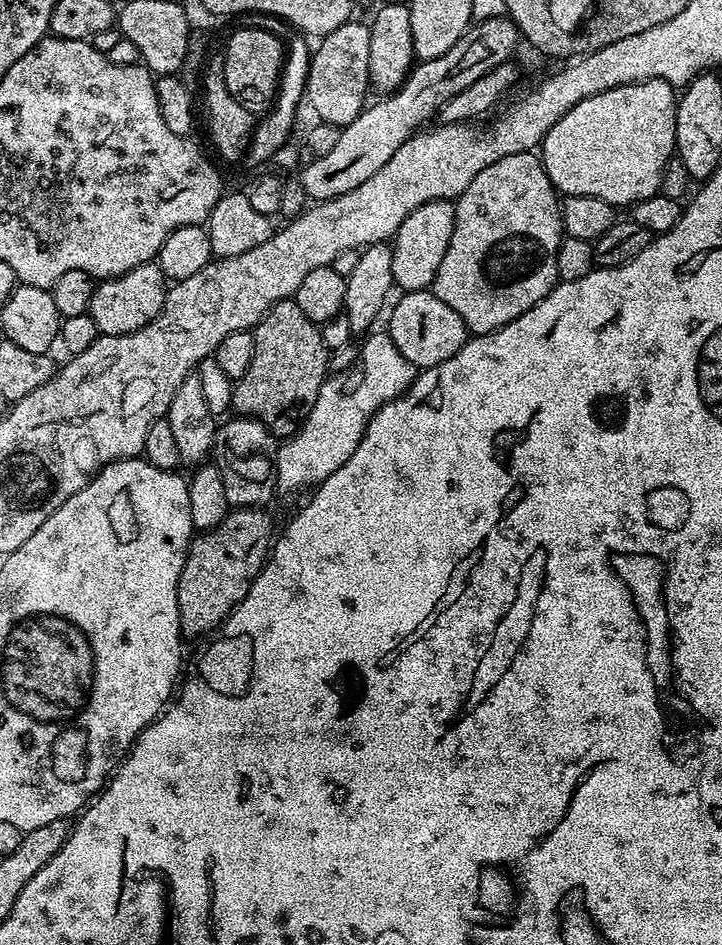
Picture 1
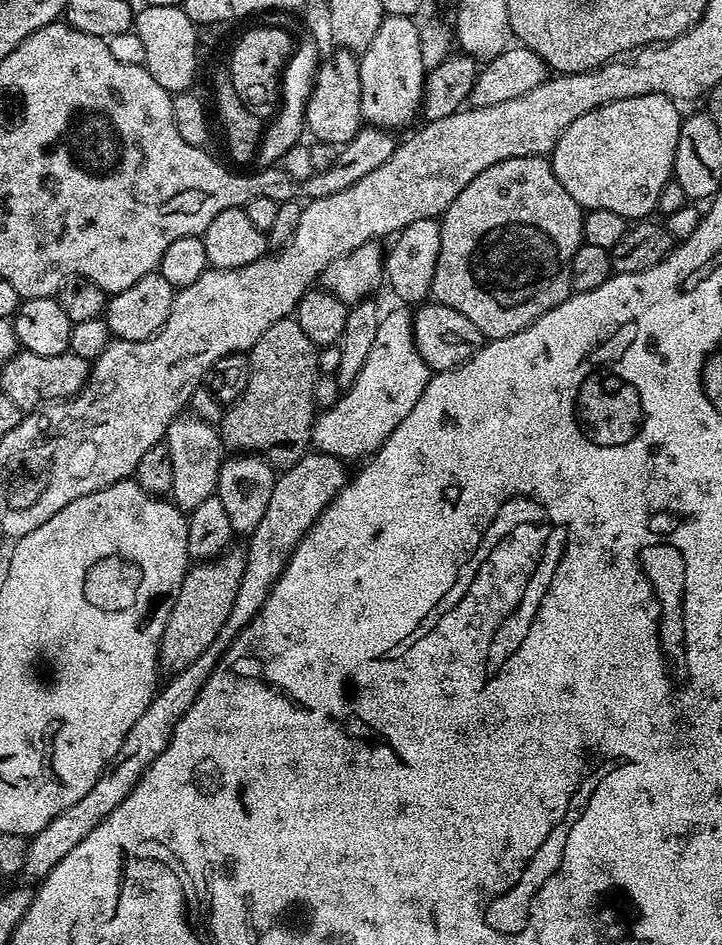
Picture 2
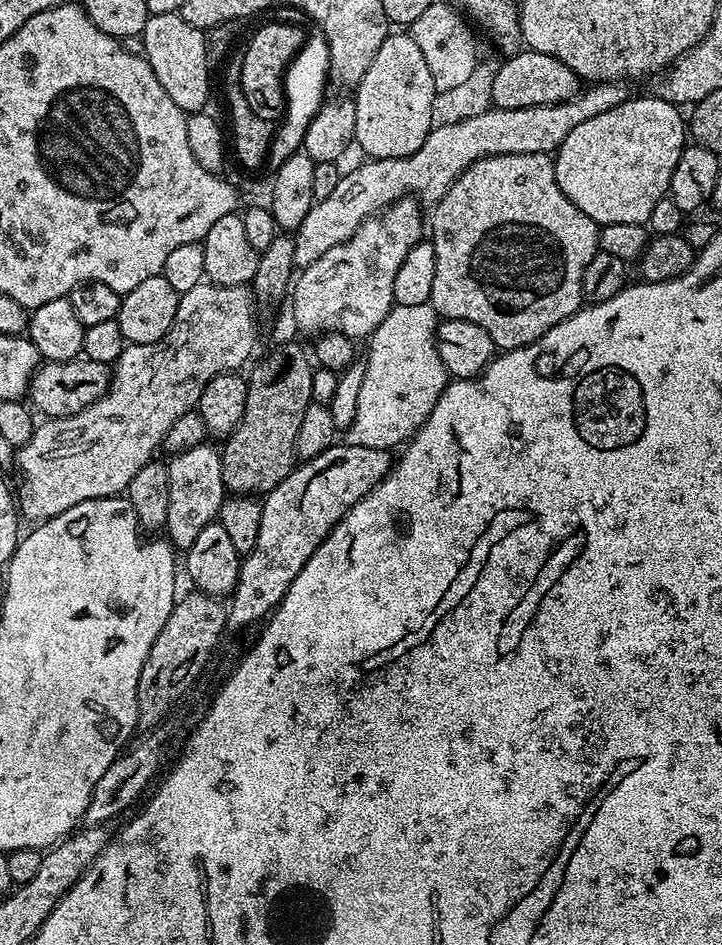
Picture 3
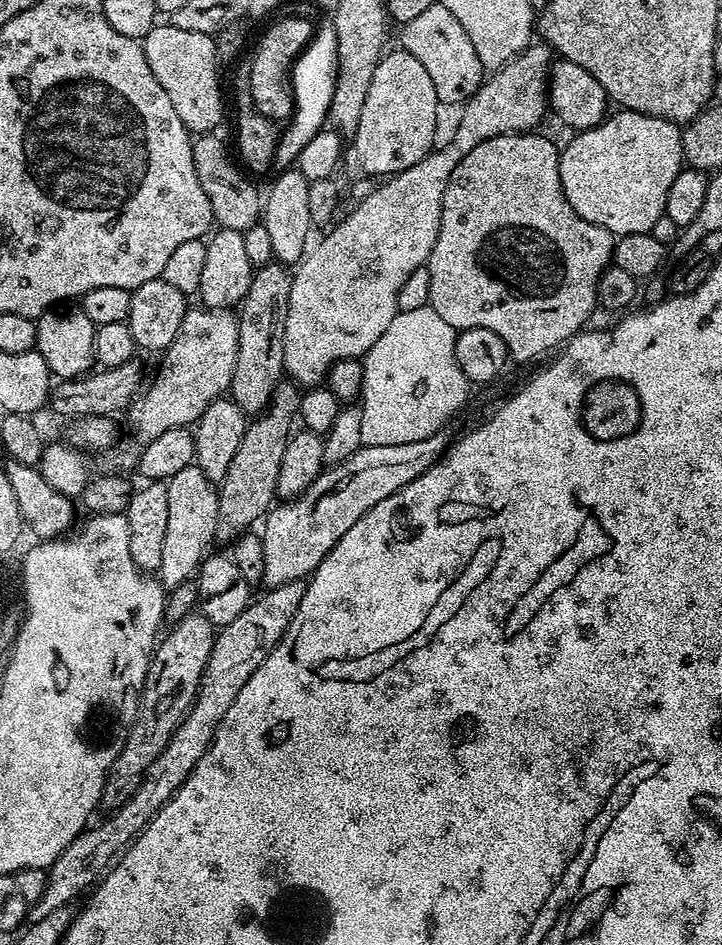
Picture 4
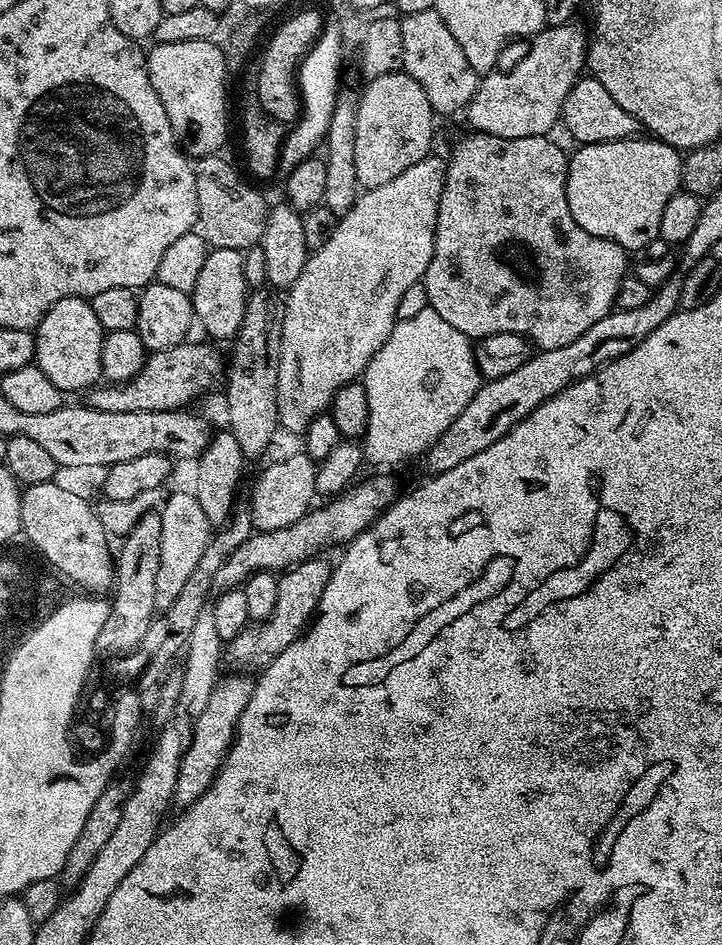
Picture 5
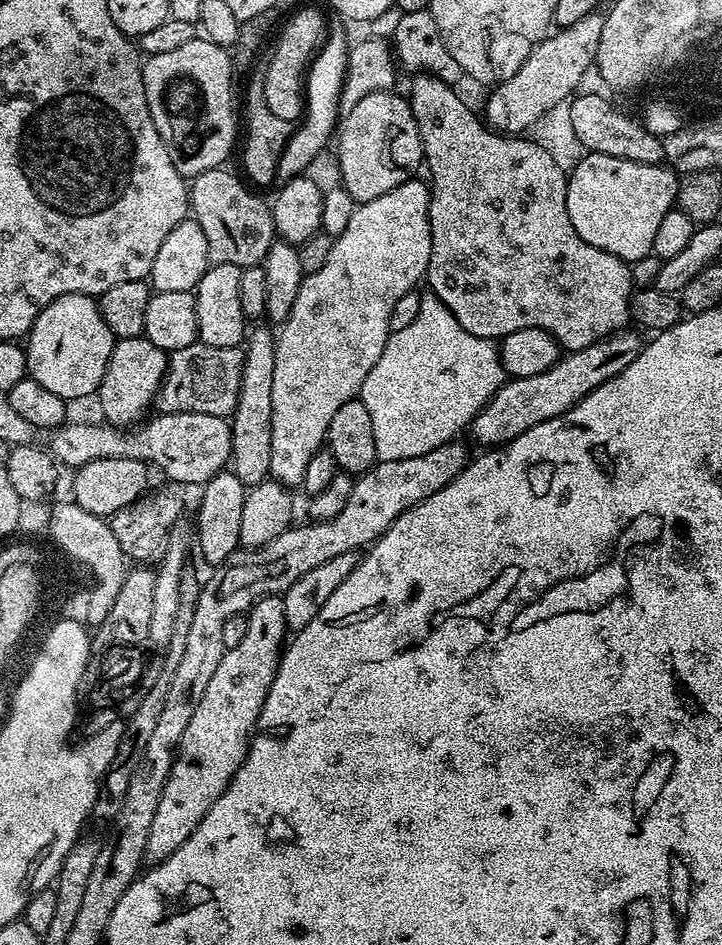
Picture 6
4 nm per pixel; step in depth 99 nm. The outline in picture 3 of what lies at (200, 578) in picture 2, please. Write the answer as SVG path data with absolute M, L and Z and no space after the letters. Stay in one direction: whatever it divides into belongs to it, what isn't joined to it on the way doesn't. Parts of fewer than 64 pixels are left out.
M192 590L189 596L181 595L166 618L166 626L154 638L150 654L142 666L138 682L138 724L144 730L156 730L160 723L176 708L176 703L192 688L192 683L204 672L220 635L225 635L228 613L217 597Z

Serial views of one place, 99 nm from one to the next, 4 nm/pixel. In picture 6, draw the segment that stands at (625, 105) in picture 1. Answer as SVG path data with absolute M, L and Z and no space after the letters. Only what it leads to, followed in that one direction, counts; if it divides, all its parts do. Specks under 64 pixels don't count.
M588 152L568 176L566 210L582 242L590 242L590 246L598 246L598 250L606 250L619 260L633 262L651 253L654 234L662 218L673 211L679 188L677 173L663 163L639 164Z

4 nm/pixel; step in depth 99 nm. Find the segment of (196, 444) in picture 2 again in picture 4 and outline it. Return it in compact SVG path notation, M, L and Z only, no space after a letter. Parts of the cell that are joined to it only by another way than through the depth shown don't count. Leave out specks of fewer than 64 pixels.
M195 466L186 470L178 470L167 480L168 497L170 498L170 510L166 525L166 538L162 545L162 566L158 573L158 579L165 589L177 588L180 584L189 583L197 575L200 563L209 555L211 544L216 540L216 527L218 526L218 488L213 481L202 474L202 470Z

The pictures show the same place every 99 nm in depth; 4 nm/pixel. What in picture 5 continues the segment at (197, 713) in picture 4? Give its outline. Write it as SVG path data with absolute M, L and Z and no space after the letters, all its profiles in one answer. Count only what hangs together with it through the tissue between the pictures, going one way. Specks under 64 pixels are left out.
M313 558L303 560L301 564L287 569L278 579L278 602L274 602L274 610L259 622L239 632L233 640L227 641L226 660L232 664L241 664L241 669L263 670L268 663L286 646L290 646L295 640L300 639L302 633L307 629L310 621L315 617L322 594L326 590L326 582L330 582L330 574L333 565L327 564L324 558Z

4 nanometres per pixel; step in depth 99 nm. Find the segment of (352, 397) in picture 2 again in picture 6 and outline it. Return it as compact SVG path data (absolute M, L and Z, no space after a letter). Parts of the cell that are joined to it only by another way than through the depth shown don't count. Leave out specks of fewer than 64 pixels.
M421 295L414 322L389 335L382 358L378 358L374 370L366 374L366 382L362 382L360 387L358 399L370 413L370 426L374 426L377 461L418 458L422 454L430 454L430 450L438 446L455 441L459 437L456 435L471 425L505 379L499 347L493 341L467 332L438 297Z

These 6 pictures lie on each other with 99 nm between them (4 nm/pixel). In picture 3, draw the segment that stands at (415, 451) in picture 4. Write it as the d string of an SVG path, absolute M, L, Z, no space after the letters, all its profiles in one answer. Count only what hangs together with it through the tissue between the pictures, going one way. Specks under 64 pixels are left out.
M336 442L317 457L303 461L292 469L274 490L270 490L262 500L262 526L258 526L258 542L243 557L240 565L240 577L236 588L226 604L228 613L227 631L240 632L251 624L259 625L279 604L280 599L290 590L290 582L298 578L298 570L306 566L310 554L318 550L320 543L334 530L334 526L344 517L357 502L370 490L374 490L386 478L394 463L391 451L370 446L354 446L347 442Z

